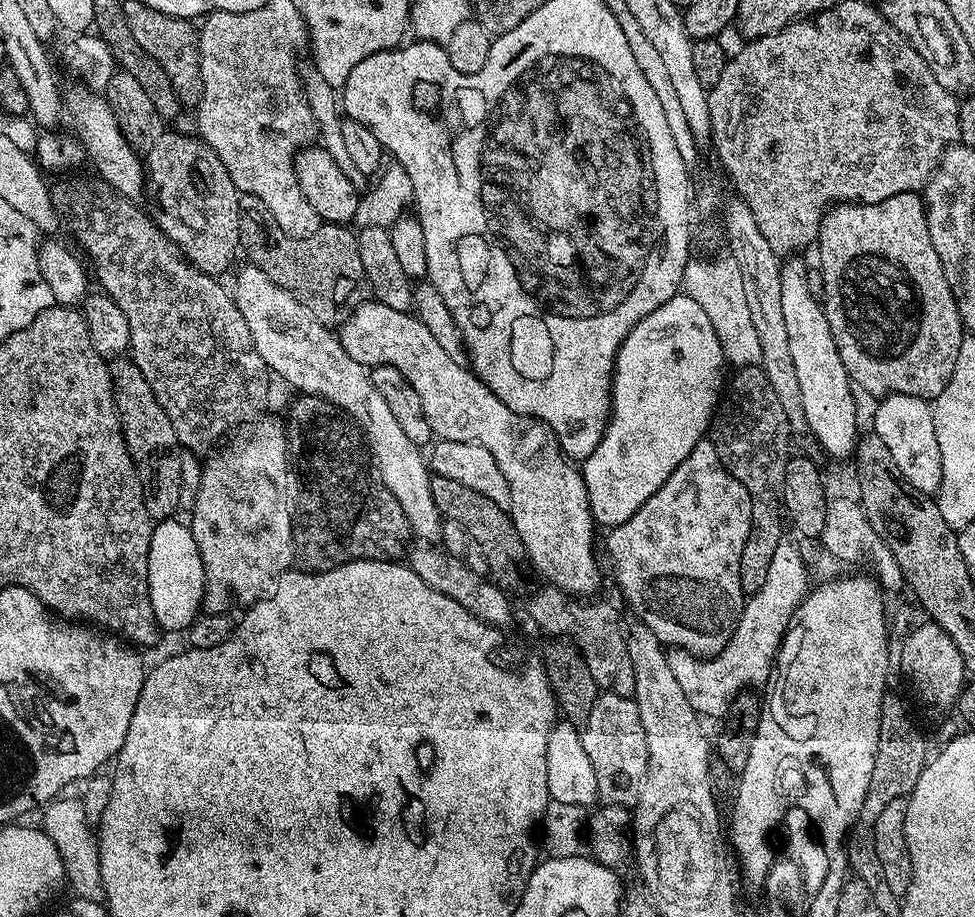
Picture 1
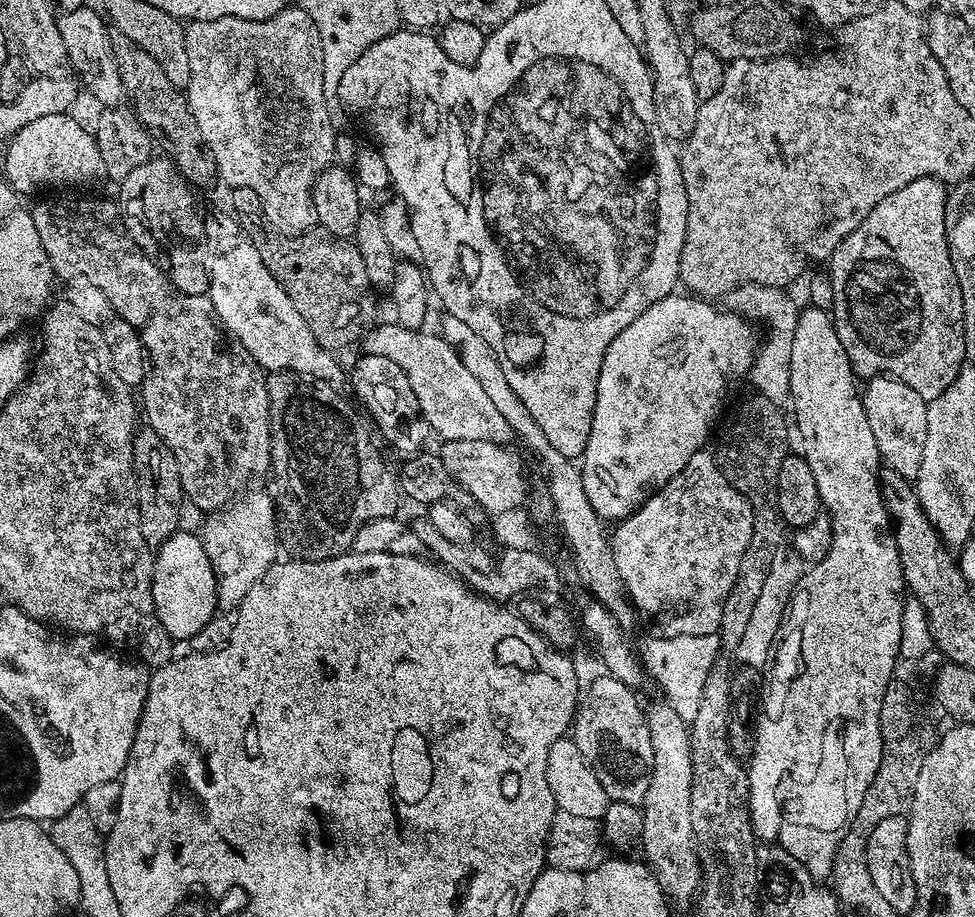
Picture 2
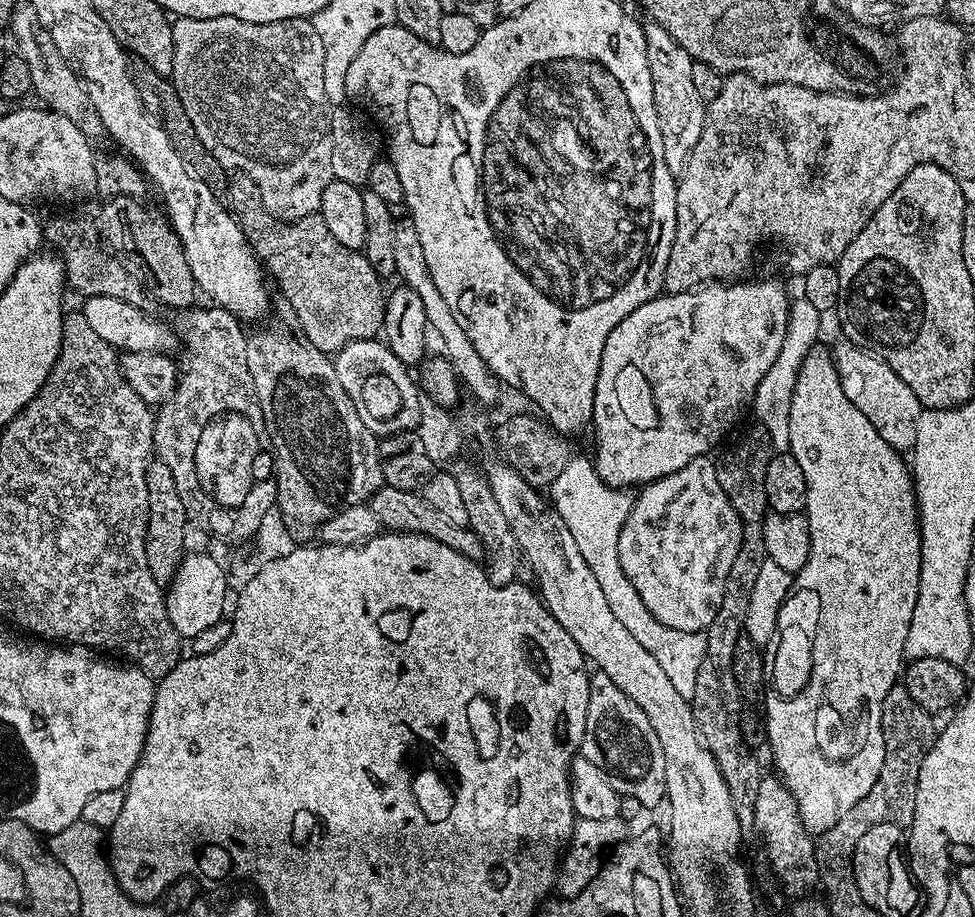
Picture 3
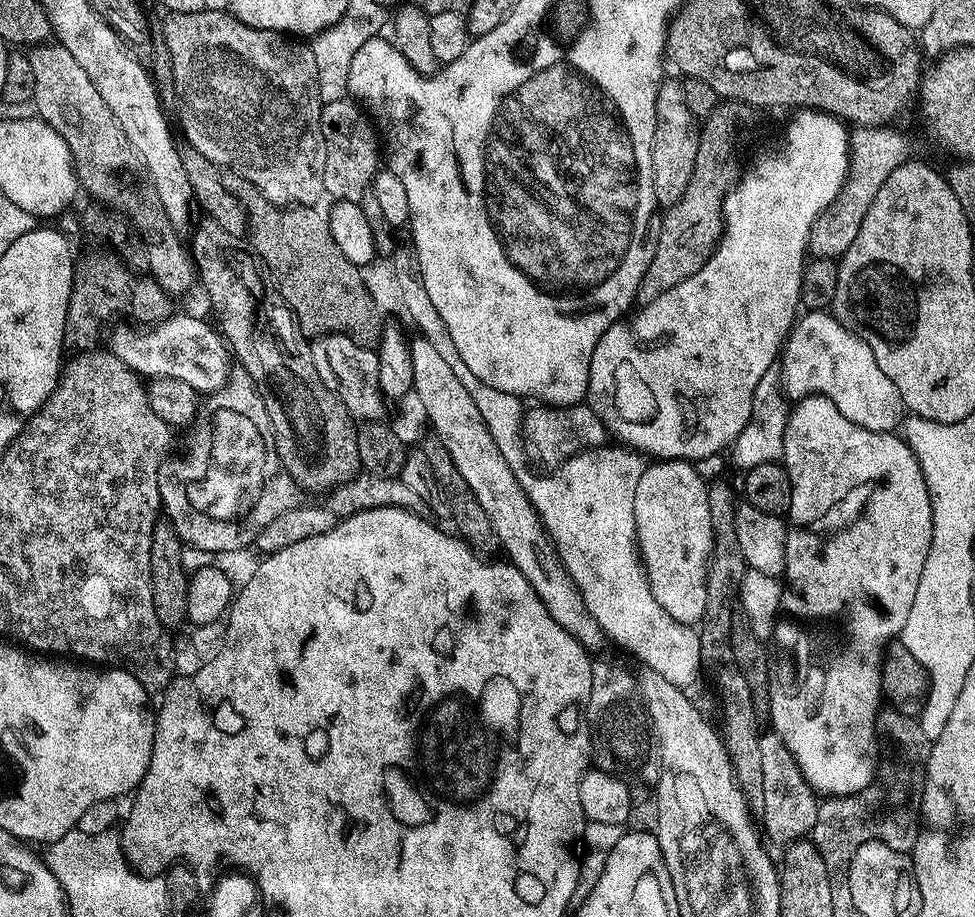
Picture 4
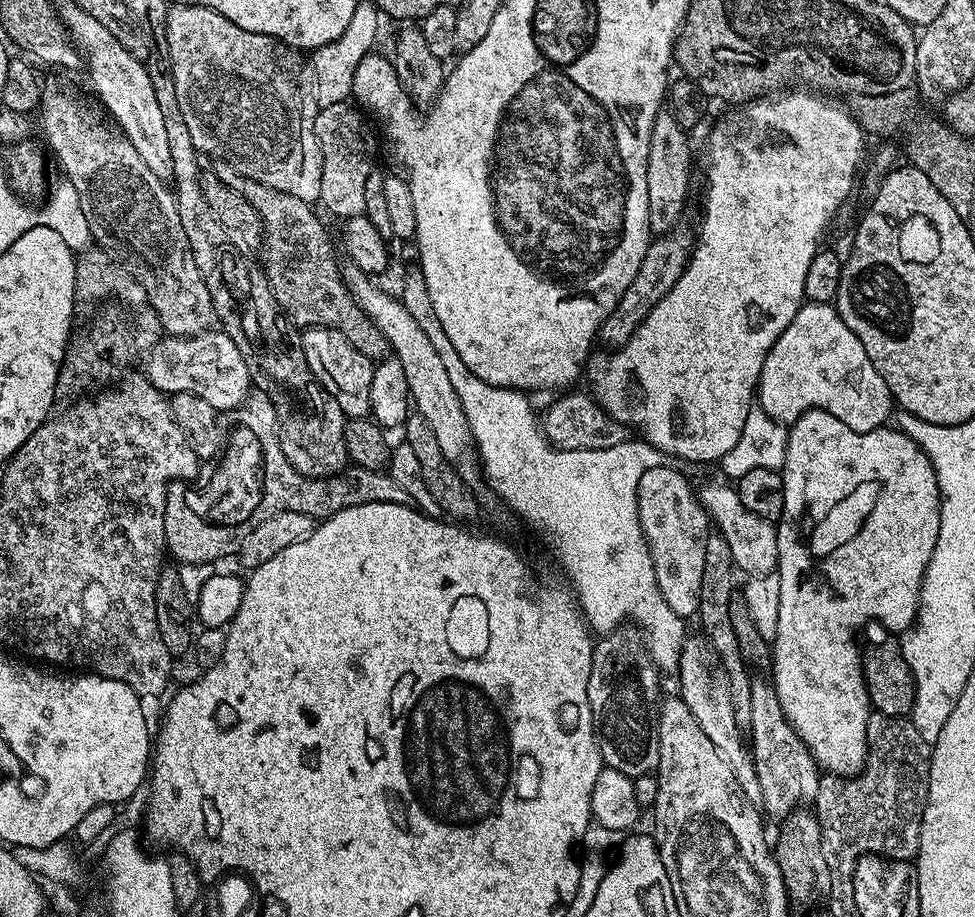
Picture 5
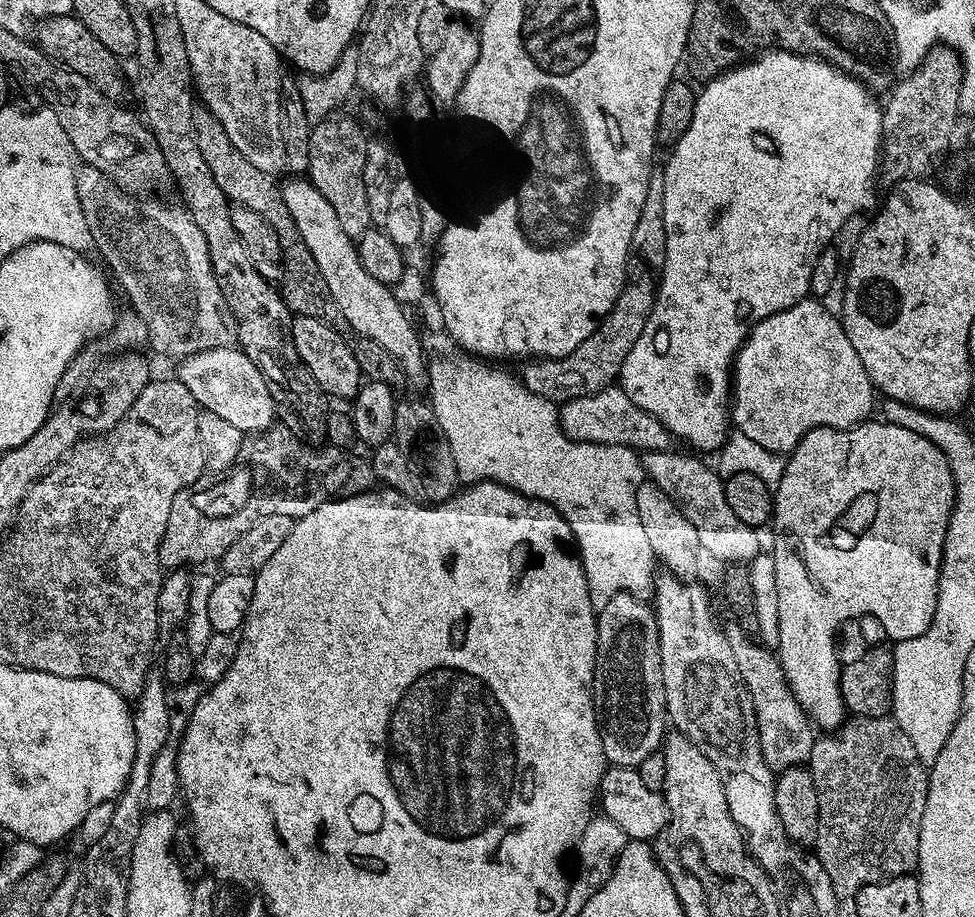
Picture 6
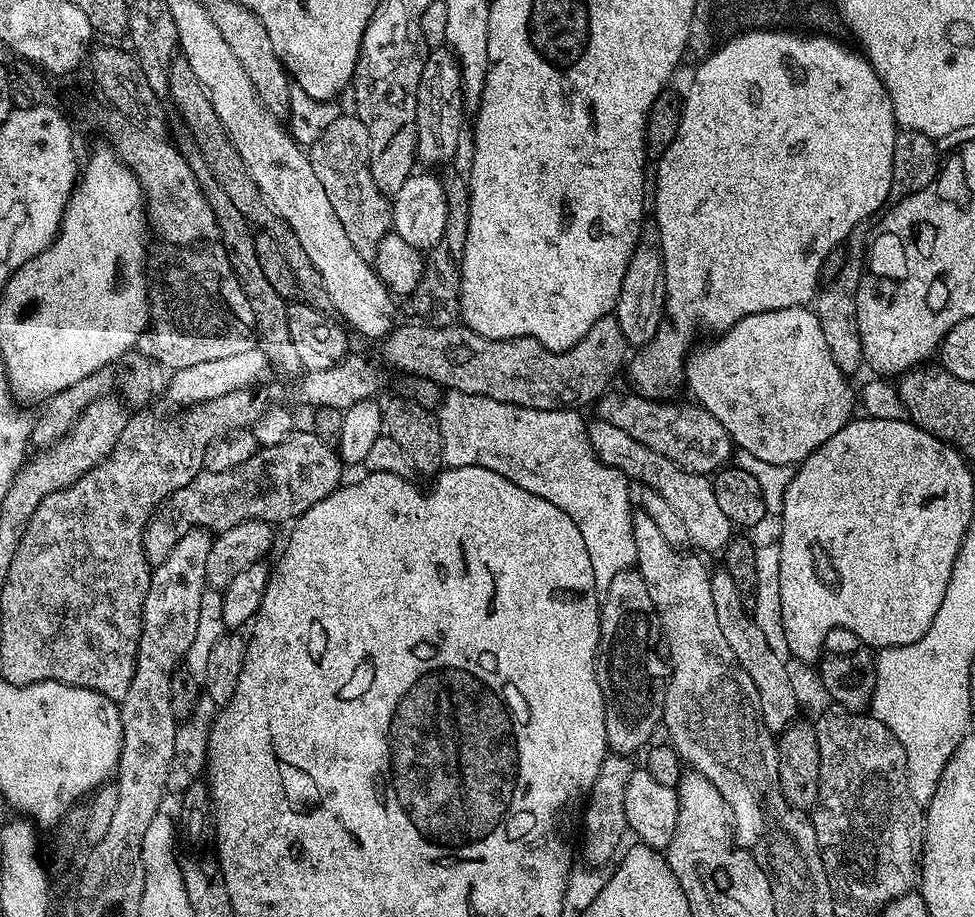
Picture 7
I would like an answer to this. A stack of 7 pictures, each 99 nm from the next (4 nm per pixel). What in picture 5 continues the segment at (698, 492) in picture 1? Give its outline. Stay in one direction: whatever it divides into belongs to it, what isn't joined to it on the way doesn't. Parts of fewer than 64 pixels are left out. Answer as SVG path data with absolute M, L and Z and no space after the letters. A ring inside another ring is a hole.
M661 466L646 470L646 474L638 478L638 514L662 598L666 598L674 614L695 617L700 610L706 542L710 535L710 521L700 505L697 489L694 484L692 488L691 482L676 468Z

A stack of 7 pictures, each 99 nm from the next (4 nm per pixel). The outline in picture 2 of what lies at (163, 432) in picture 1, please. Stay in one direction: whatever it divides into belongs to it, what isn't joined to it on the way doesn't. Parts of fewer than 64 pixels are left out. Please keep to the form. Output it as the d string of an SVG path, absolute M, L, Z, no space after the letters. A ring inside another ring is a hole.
M141 427L132 437L132 474L134 499L140 509L142 538L146 538L149 548L155 550L178 531L178 510L186 497L178 474L178 458L174 458L174 450L166 446L153 428Z

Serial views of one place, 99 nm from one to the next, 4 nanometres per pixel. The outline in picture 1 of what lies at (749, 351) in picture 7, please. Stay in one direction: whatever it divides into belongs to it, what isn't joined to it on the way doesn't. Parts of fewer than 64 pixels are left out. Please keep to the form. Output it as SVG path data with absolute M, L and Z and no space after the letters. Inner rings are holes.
M891 393L879 401L876 413L872 416L874 435L882 438L890 449L894 462L898 462L898 470L914 486L914 490L922 490L935 494L942 482L942 454L938 450L938 434L934 434L934 418L932 405L917 396Z

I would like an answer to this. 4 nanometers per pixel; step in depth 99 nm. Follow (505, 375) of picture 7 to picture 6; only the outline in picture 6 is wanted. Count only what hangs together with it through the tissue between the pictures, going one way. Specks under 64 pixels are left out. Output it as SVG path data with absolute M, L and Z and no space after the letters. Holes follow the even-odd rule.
M640 276L629 279L625 283L624 289L620 291L620 296L616 299L616 305L610 310L610 314L600 321L600 325L594 330L594 334L590 338L586 338L586 342L582 342L582 346L578 346L570 354L561 356L559 360L550 360L547 358L532 358L527 361L528 364L524 368L524 376L522 382L534 394L545 396L547 400L553 402L563 402L573 400L574 398L582 398L583 396L592 396L596 392L601 392L604 388L611 388L617 383L622 366L626 362L626 354L630 354L630 350L634 350L634 342L638 342L638 334L642 334L642 326L646 317L652 313L652 305L656 303L657 285L648 276Z

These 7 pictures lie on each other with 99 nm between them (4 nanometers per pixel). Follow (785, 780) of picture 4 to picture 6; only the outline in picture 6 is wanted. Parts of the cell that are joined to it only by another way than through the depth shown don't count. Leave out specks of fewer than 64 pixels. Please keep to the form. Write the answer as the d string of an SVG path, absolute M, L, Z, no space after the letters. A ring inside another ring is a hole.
M725 623L722 631L730 642L734 663L738 665L738 670L742 670L742 682L746 682L746 690L750 690L750 698L754 702L754 718L760 735L762 758L774 770L807 765L818 736L812 721L808 719L786 682L779 655L773 649L764 647L759 639L753 638L746 630L742 630L738 623Z

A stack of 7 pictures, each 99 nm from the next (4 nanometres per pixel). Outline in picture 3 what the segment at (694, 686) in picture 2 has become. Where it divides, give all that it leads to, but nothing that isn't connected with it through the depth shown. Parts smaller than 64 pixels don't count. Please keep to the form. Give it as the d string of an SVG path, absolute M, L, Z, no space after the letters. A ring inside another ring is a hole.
M574 458L558 474L558 478L550 486L551 503L556 513L566 522L571 537L574 538L578 551L582 558L586 558L586 566L594 578L598 578L598 587L606 596L606 603L614 613L614 618L626 626L641 646L646 646L650 654L662 666L666 678L670 678L670 686L678 690L678 694L691 697L694 694L694 682L698 678L698 666L700 657L704 655L704 636L699 632L687 632L686 630L670 630L670 626L662 626L646 606L642 606L642 598L638 590L622 574L622 562L618 562L618 534L626 522L626 518L632 512L634 499L631 491L623 488L612 488L602 478L598 478L596 465L591 459L580 460Z

